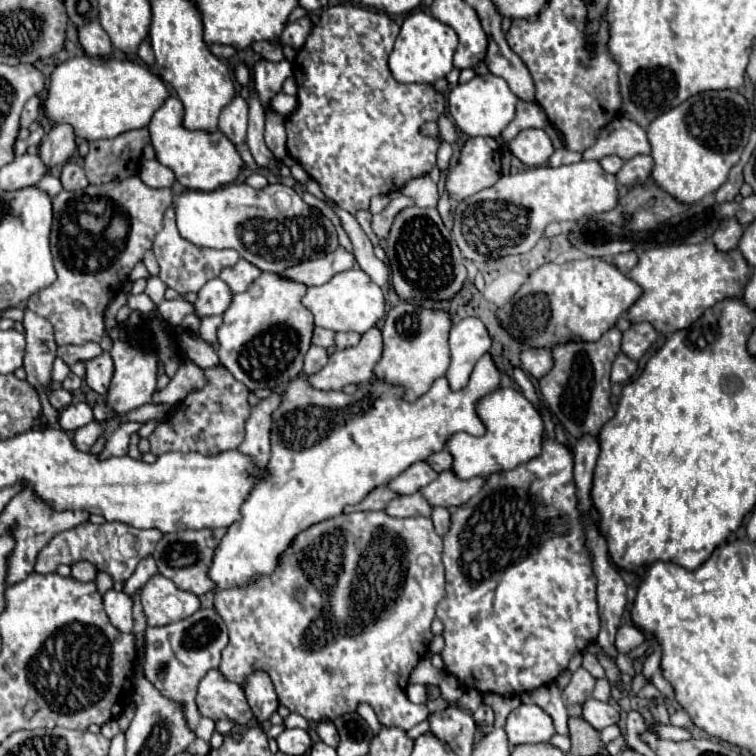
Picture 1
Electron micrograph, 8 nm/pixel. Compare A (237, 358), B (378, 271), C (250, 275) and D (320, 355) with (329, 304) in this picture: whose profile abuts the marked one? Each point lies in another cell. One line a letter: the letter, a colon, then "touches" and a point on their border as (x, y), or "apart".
A: touches (307, 308)
B: touches (369, 276)
C: apart
D: apart

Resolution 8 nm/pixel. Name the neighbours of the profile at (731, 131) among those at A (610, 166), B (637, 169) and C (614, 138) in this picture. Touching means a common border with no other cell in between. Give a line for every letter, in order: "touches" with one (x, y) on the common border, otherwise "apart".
A: apart
B: touches (651, 166)
C: touches (649, 141)

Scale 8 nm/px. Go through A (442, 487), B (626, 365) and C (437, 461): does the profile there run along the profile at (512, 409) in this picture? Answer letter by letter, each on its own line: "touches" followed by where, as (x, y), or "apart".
A: touches (466, 479)
B: apart
C: touches (451, 456)

